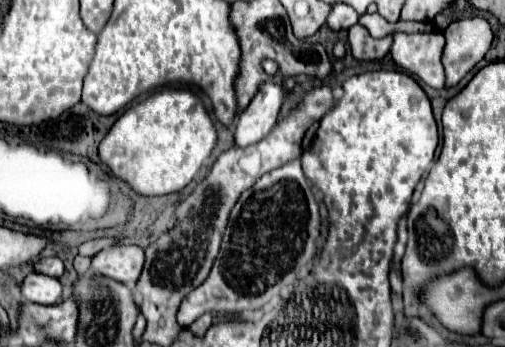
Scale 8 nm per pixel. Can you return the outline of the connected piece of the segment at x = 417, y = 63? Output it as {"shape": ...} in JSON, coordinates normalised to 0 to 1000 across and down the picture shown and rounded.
{"shape":[[[869,86],[838,92],[838,98],[782,92],[778,110],[782,115],[778,115],[774,161],[782,184],[830,219],[853,254],[869,259],[881,248],[881,213],[873,190],[873,150],[881,133],[881,110]]]}

